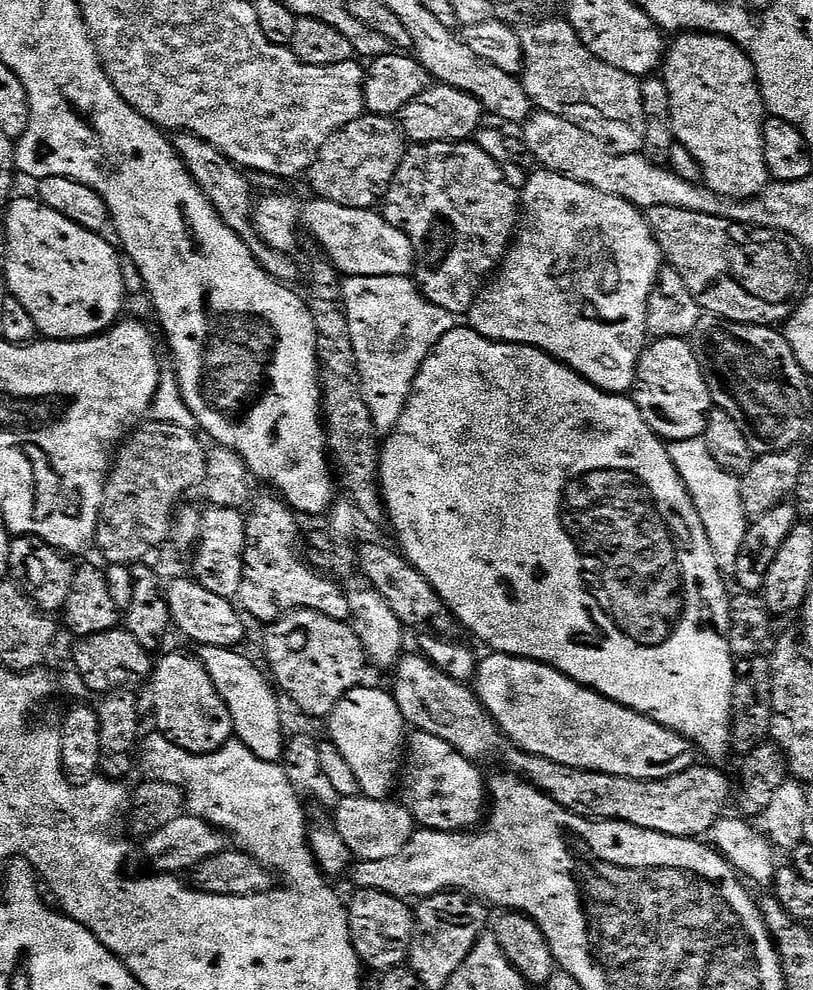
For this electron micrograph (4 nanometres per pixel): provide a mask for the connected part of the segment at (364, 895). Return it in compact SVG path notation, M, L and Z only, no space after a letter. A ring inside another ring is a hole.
M361 888L354 894L352 902L350 900L348 904L348 925L351 928L352 945L361 963L377 974L403 967L408 961L415 932L415 911L411 905L403 897L382 894L378 890Z

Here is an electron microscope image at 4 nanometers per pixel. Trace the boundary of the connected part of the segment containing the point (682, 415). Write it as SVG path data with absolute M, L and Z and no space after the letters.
M679 336L653 339L640 356L636 371L636 404L648 425L665 442L701 439L707 433L709 416L714 409L713 385L697 349L695 352L688 343L687 339Z

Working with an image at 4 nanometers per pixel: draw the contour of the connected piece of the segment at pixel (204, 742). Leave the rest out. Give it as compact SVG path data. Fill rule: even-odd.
M172 652L169 656L161 655L155 665L150 680L152 684L152 708L156 711L155 727L168 739L174 741L187 752L216 752L233 739L232 715L224 699L218 694L204 663L195 655L187 656L184 652Z

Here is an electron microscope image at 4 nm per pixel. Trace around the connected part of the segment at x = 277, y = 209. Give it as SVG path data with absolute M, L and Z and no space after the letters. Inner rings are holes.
M268 196L257 203L254 208L254 223L256 232L274 250L288 252L288 243L304 227L314 239L320 243L322 251L328 255L328 260L341 272L341 277L349 276L412 276L418 267L418 249L416 243L398 226L394 226L376 208L351 208L338 206L338 202L330 202L319 198L299 200L296 196Z

